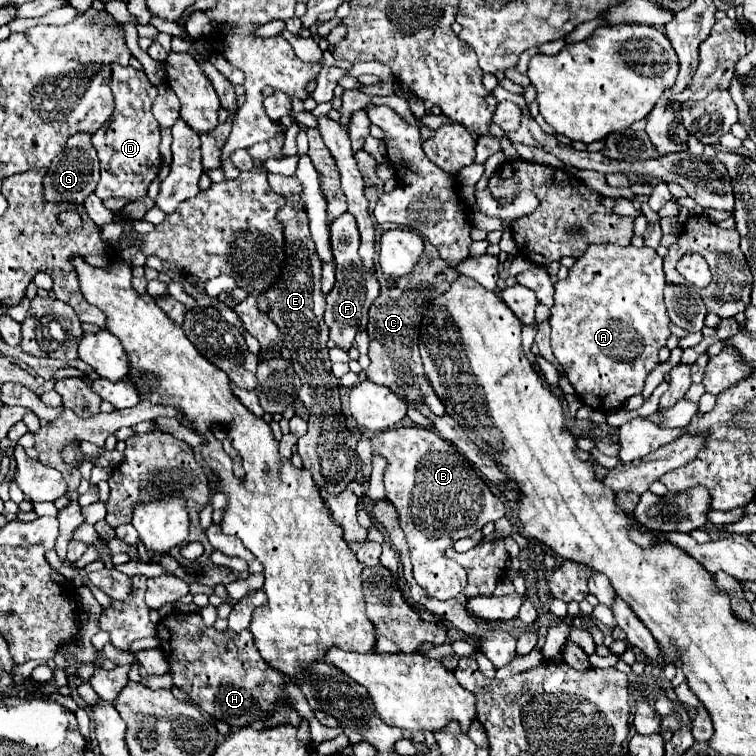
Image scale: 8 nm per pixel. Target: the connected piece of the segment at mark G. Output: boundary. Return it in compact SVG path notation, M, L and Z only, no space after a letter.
M74 134L72 138L68 138L64 152L60 152L58 158L52 160L52 166L48 168L48 174L44 176L44 198L48 202L52 202L52 200L84 202L84 198L96 190L98 178L100 178L98 156L96 156L96 148L92 146L90 134Z

